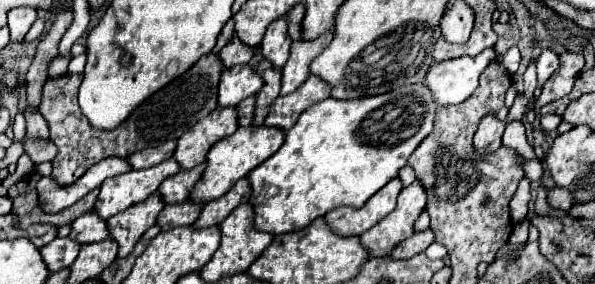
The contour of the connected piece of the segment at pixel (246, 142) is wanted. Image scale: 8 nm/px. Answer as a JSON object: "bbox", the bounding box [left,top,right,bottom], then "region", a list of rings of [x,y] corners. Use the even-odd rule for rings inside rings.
{"bbox":[190,125,284,201],"region":[[[250,125],[250,127],[240,127],[234,131],[230,137],[224,137],[218,141],[210,153],[208,153],[208,167],[202,179],[194,185],[190,199],[194,201],[212,201],[222,197],[226,191],[232,189],[232,185],[246,177],[254,167],[258,167],[262,161],[266,161],[270,155],[274,155],[284,143],[284,131],[278,127],[266,127],[266,125]]]}

